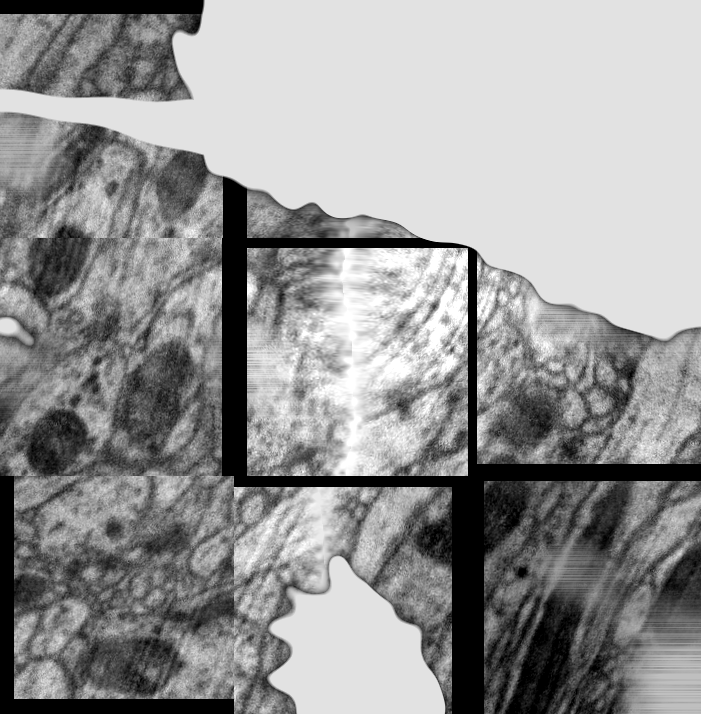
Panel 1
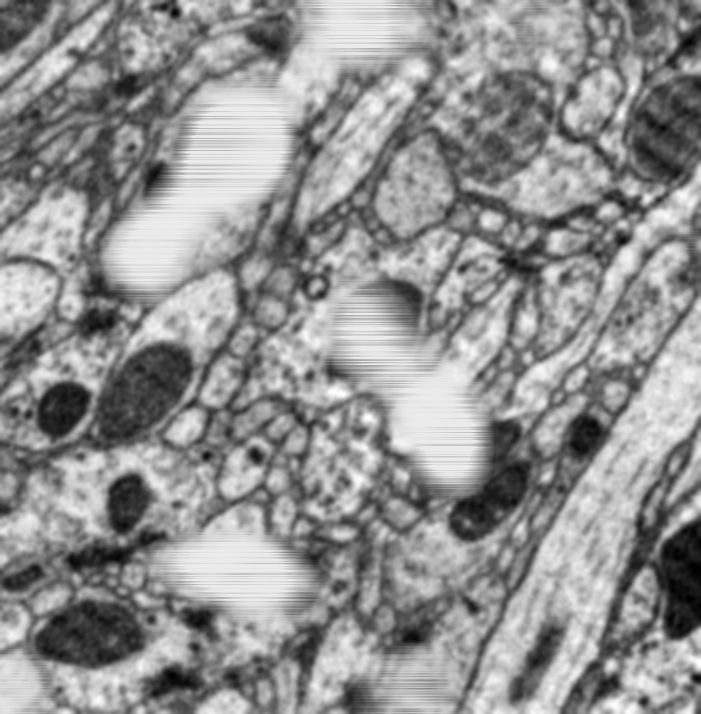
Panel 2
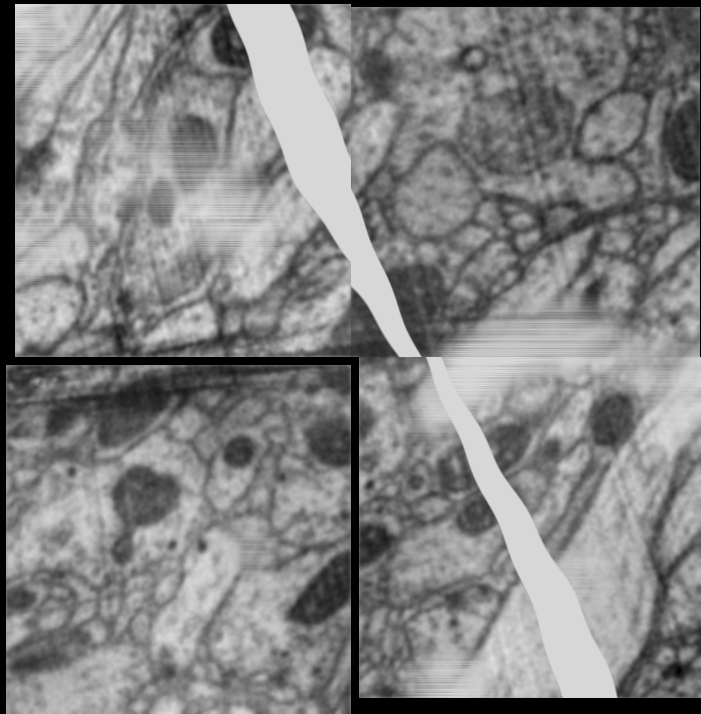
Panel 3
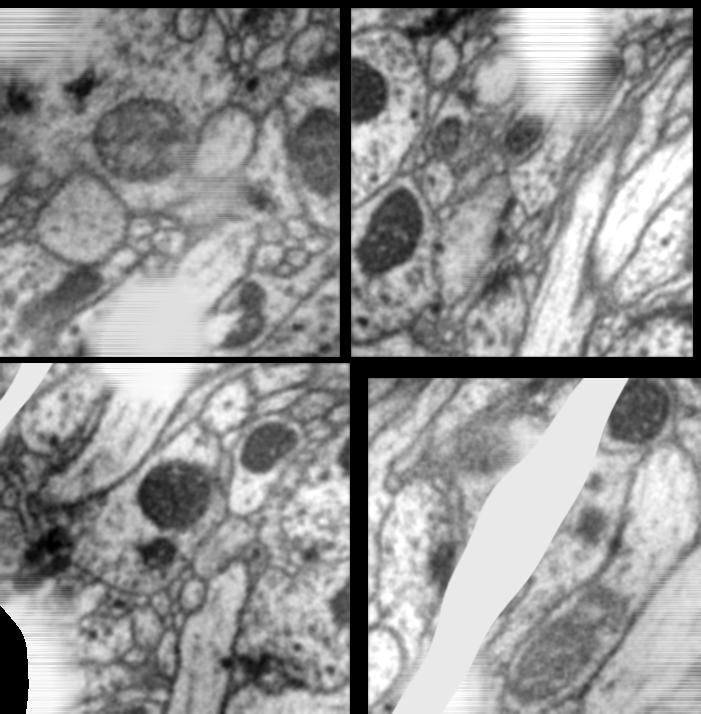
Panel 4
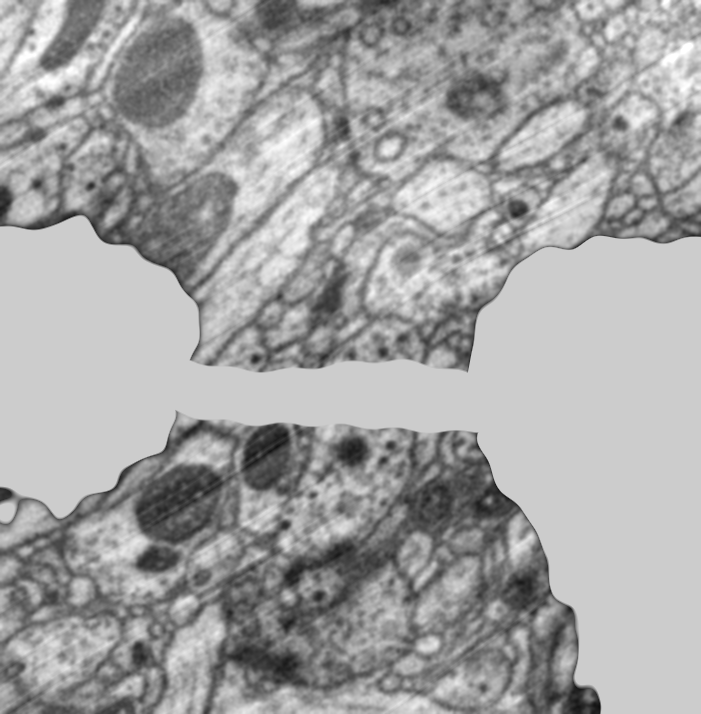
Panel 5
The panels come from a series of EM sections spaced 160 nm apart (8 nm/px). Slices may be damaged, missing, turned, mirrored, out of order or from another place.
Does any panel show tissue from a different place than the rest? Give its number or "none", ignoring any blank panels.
none

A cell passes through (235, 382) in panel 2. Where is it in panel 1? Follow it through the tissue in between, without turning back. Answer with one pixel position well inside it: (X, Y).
(186, 429)

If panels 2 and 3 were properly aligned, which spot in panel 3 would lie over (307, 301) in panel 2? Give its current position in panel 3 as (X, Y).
(293, 312)

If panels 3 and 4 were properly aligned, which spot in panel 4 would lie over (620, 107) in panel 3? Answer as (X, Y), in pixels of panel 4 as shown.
(232, 114)

